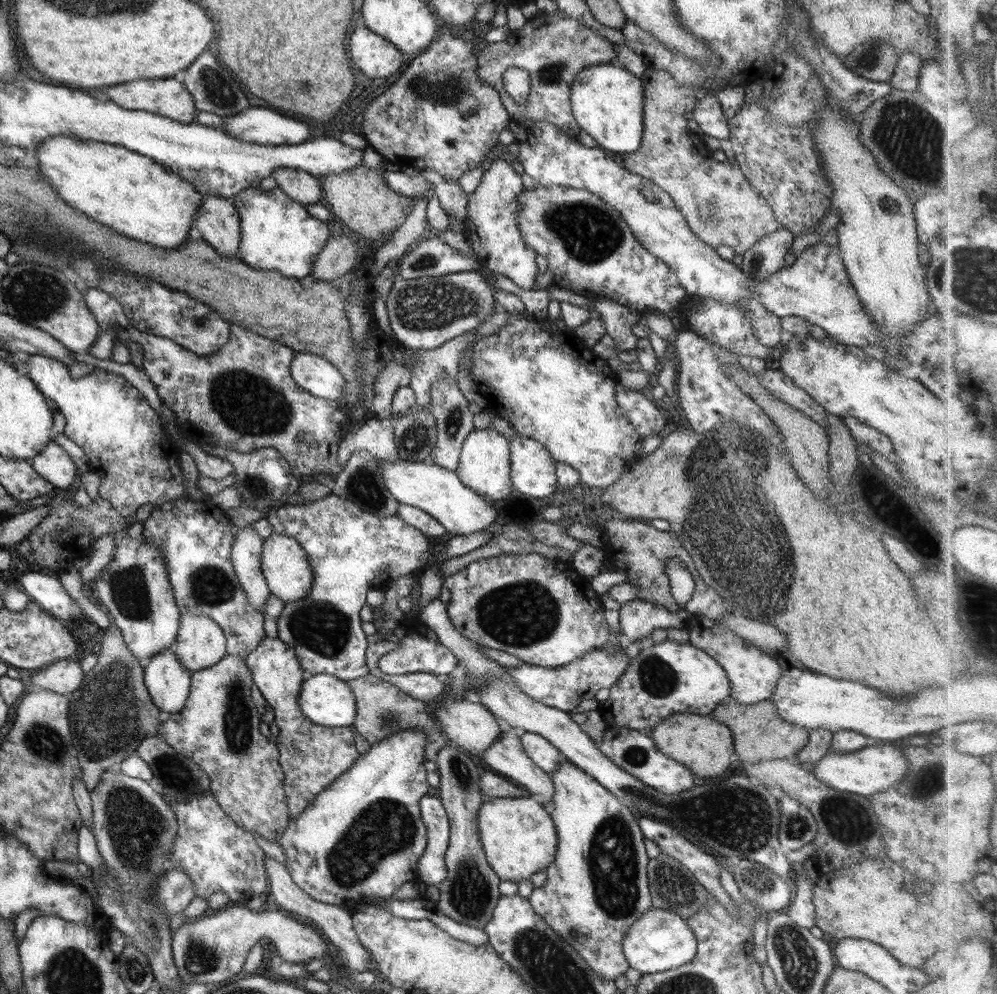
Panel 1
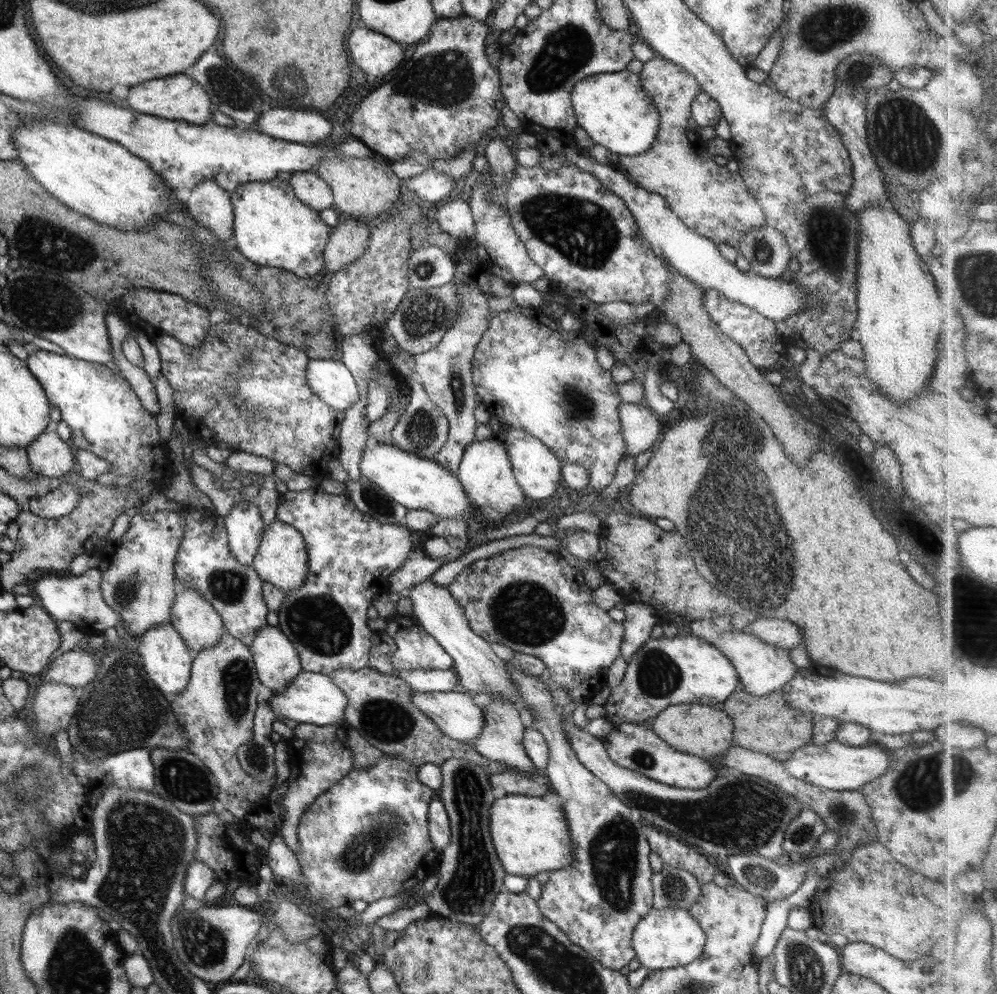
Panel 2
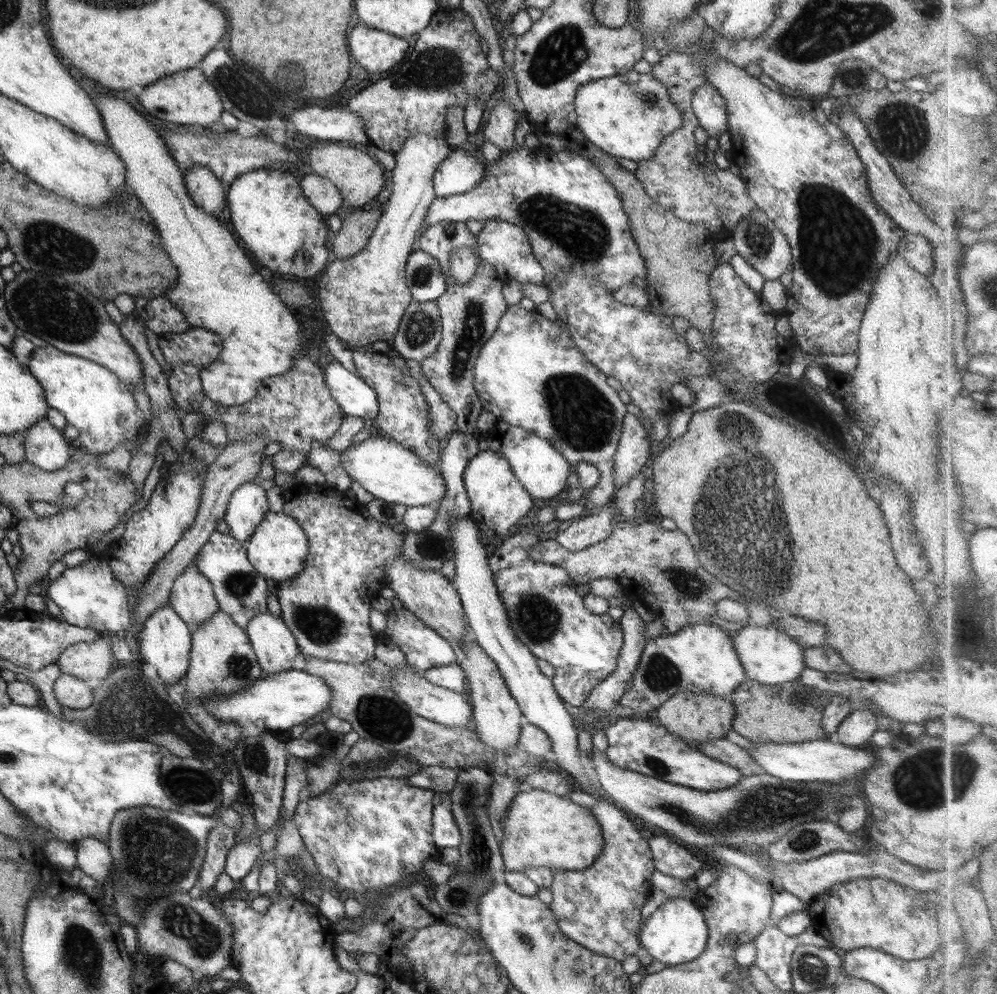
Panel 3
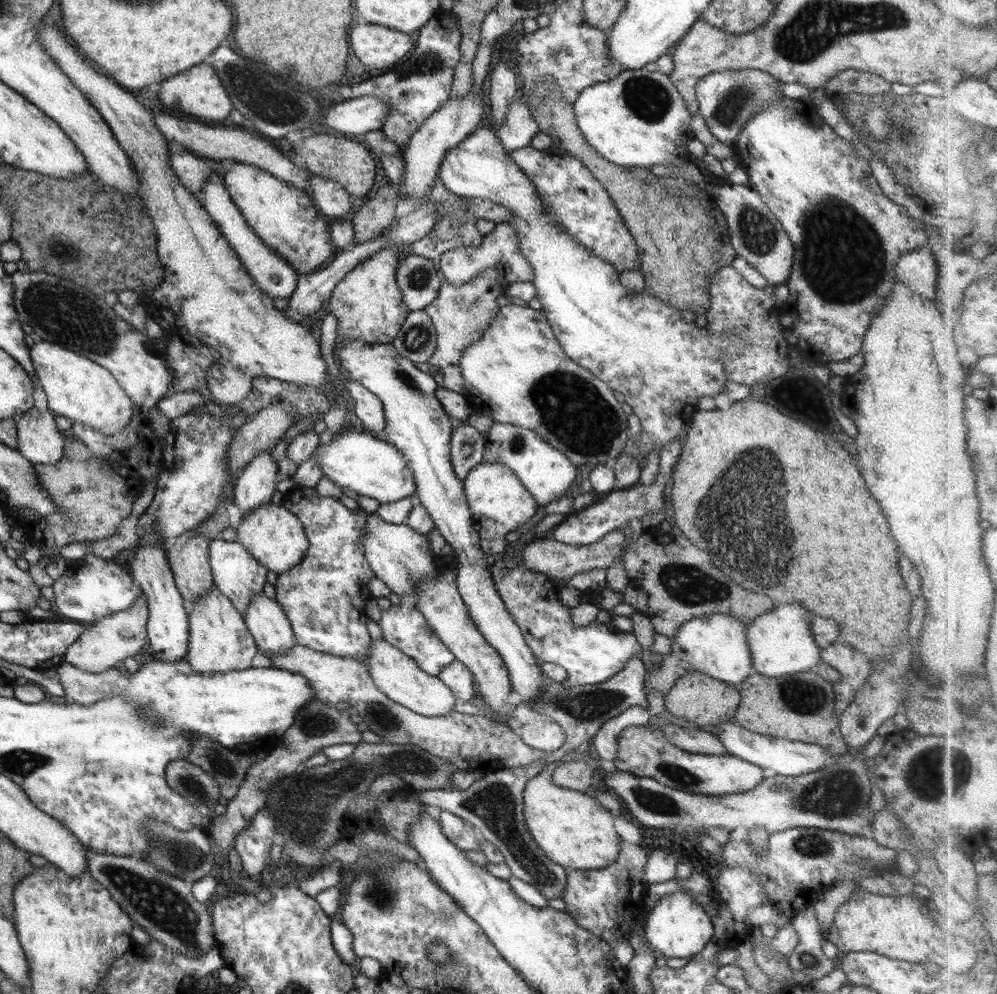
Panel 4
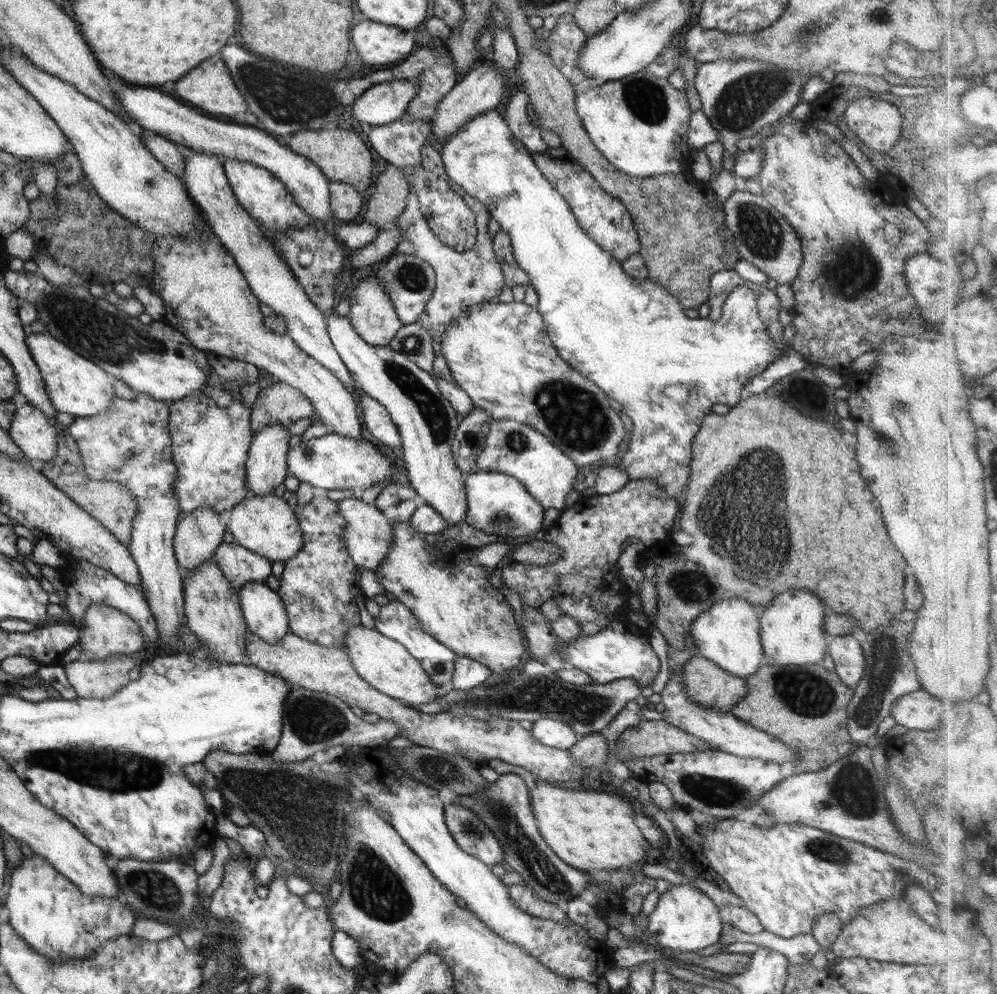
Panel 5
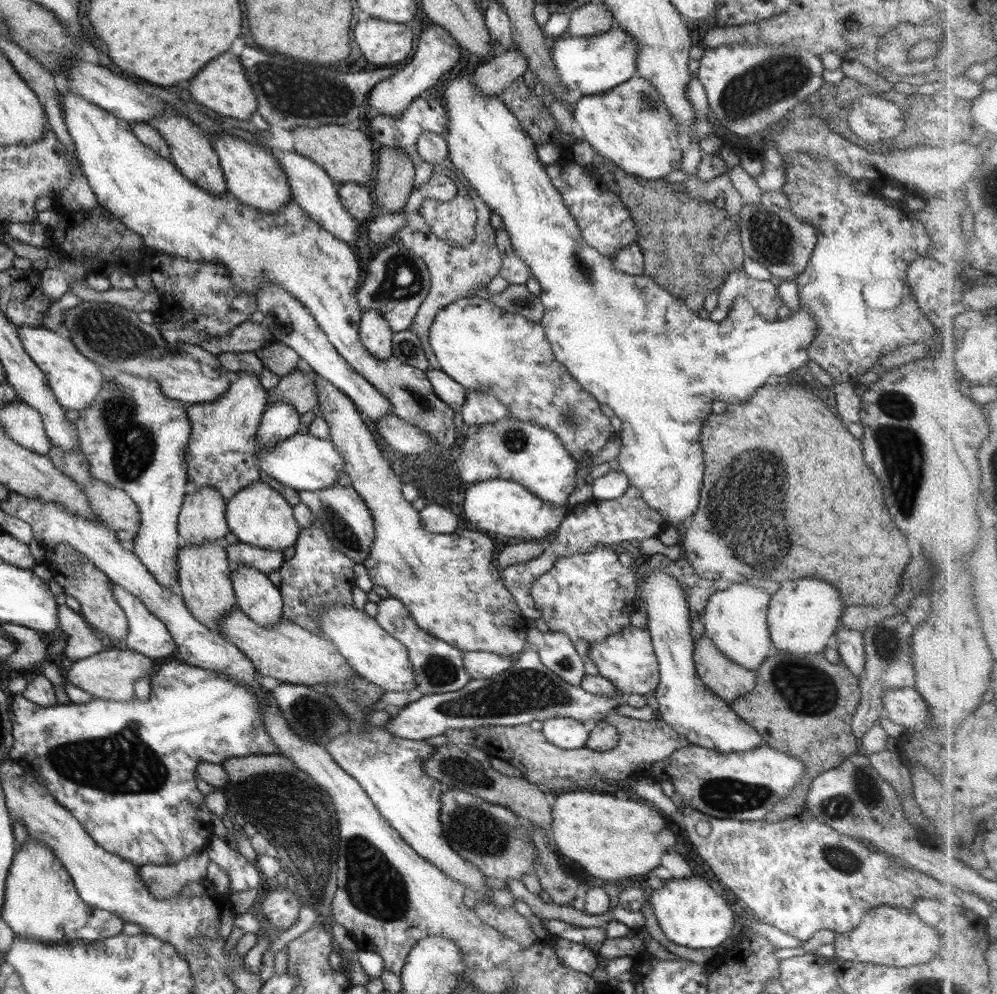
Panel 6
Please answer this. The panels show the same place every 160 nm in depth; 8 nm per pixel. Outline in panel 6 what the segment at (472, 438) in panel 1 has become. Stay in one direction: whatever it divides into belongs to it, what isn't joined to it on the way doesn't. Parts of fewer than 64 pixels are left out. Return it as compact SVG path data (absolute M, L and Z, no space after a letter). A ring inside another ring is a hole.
M484 480L468 486L462 502L462 514L478 531L494 532L502 536L545 540L554 534L568 510L534 497L526 488L510 480Z

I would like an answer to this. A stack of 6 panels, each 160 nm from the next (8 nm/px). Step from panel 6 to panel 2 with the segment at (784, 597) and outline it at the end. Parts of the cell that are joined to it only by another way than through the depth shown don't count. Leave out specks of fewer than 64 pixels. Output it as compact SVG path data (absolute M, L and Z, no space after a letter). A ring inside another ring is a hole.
M703 618L694 621L690 624L688 633L698 636L704 642L720 649L720 652L731 661L736 669L740 687L752 696L766 696L771 692L780 691L789 680L794 678L798 670L790 660L789 649L766 644L752 633L724 626L717 618Z

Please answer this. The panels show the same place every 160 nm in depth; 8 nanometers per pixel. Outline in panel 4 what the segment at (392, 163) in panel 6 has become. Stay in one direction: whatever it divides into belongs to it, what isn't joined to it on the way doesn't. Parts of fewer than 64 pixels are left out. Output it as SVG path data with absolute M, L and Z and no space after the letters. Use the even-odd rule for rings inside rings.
M390 184L360 206L352 218L354 238L351 244L374 240L391 226L396 218L396 202L400 199L398 190L398 186Z

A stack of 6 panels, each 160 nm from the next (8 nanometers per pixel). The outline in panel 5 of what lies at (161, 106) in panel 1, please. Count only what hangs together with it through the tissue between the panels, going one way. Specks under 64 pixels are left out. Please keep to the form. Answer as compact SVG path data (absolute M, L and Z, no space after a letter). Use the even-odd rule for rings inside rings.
M208 58L204 60L198 68L192 68L184 78L180 78L174 86L174 92L180 100L188 102L194 108L200 108L206 114L216 114L216 116L243 116L248 107L245 98L242 98L240 90L228 76L228 68L220 58Z

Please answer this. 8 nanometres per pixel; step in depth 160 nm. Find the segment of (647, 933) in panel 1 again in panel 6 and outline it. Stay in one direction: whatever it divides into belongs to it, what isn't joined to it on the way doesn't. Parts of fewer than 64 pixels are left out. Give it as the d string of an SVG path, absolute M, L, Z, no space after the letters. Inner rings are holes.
M700 876L664 880L662 887L652 892L649 902L666 938L680 946L716 948L732 934L736 924L735 913L731 910L725 896L721 896Z

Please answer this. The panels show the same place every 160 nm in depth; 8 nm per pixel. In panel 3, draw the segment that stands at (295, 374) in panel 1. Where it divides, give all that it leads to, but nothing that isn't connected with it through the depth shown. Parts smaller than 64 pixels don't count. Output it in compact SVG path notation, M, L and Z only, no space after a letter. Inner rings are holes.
M330 362L324 368L324 383L345 416L366 418L368 422L378 416L380 410L376 392L340 362Z

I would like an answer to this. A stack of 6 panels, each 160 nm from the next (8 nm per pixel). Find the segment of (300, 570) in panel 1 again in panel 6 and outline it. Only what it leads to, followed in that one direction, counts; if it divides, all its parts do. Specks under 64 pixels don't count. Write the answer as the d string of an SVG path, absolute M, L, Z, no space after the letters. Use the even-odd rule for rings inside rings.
M261 481L241 489L228 500L225 519L229 532L232 532L240 542L266 550L284 551L294 546L301 531L293 515L293 506L281 496L280 492Z

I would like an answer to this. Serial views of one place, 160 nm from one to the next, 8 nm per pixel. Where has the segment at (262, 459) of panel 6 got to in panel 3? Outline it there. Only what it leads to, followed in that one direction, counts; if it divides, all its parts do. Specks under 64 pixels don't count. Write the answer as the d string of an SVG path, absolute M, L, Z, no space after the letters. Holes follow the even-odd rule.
M380 434L352 444L342 452L341 461L351 480L356 480L365 491L380 500L419 507L437 506L444 499L446 486L440 471L425 465L415 452L388 436Z

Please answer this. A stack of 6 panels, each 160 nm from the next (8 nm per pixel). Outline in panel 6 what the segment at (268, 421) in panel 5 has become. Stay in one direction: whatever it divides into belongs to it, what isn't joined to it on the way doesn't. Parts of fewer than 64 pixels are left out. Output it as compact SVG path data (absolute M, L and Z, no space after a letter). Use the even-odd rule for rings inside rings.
M294 370L280 378L280 382L268 390L268 404L283 400L291 404L298 415L304 415L317 407L316 374L308 370Z

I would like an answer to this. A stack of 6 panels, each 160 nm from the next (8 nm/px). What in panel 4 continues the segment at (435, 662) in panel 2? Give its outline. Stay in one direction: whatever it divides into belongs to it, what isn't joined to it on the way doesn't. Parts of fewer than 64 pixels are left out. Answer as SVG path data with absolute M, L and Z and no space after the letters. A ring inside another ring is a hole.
M403 601L397 605L391 605L388 610L382 611L380 620L377 622L382 628L382 638L388 641L394 648L399 648L406 656L414 659L414 662L424 672L432 676L438 676L443 668L446 668L455 656L450 649L432 632L428 626L428 620L412 603Z

